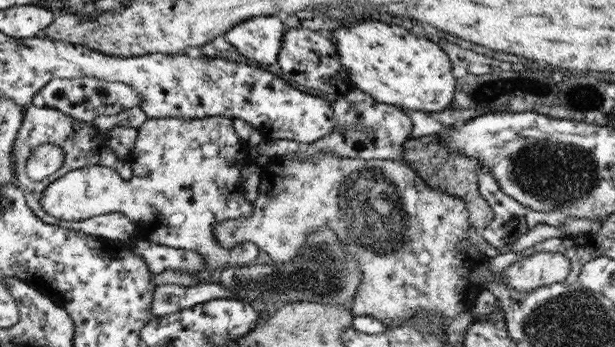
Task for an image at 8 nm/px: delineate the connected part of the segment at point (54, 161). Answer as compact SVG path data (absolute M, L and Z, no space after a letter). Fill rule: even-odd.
M45 142L35 146L27 156L25 171L31 181L40 181L60 168L64 155L61 148Z

